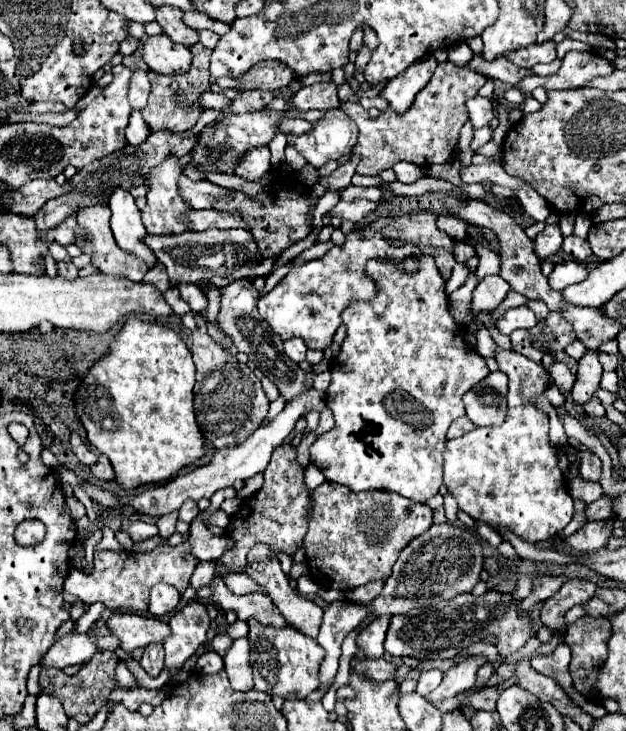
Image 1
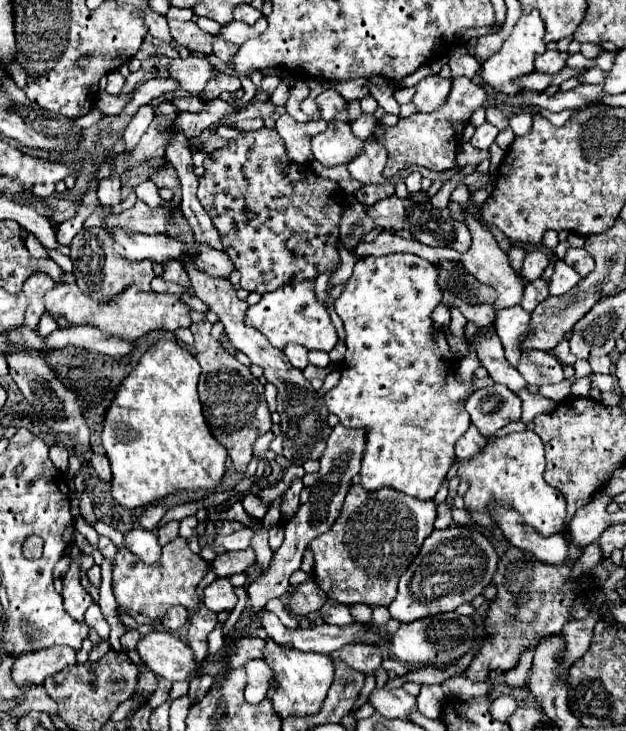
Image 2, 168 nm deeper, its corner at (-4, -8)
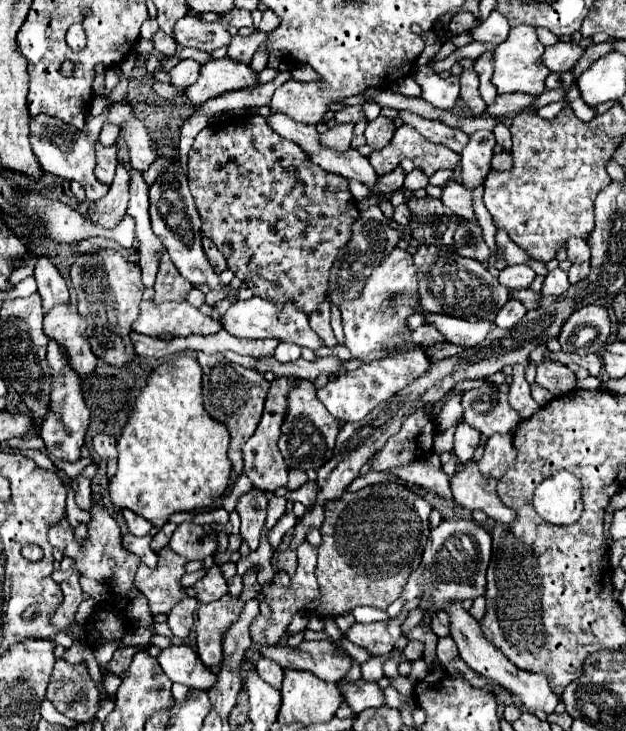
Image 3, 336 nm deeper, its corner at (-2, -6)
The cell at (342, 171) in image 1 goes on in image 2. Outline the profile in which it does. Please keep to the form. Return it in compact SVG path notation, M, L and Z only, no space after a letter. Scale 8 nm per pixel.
M380 123L374 125L372 135L364 141L364 149L360 153L360 157L352 159L348 163L348 171L350 175L360 181L360 183L384 183L386 179L382 177L382 169L386 165L386 147L376 139L376 135L380 135Z

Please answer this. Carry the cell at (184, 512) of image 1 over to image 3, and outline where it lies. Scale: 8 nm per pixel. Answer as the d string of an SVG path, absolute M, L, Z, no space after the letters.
M184 521L178 525L170 539L170 549L186 559L204 559L214 553L216 543L204 533L204 529L196 523Z

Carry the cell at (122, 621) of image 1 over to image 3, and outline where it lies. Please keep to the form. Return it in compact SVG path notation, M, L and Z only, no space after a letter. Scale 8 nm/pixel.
M186 643L162 649L158 655L158 663L174 683L182 683L186 687L208 689L216 681L216 675L208 667L204 667L196 651Z

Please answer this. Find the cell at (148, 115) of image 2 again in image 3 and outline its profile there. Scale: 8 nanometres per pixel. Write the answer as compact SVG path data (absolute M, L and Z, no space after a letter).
M118 163L116 177L110 185L110 191L106 193L106 197L102 197L90 205L90 209L88 209L90 219L102 227L114 227L126 215L128 191L130 191L128 167L124 163Z

